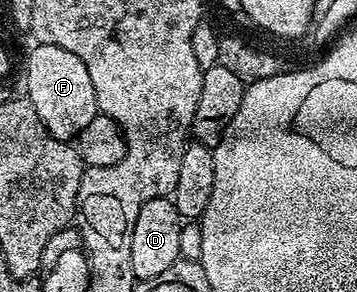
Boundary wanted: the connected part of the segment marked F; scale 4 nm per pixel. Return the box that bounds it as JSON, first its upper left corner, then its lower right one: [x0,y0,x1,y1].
[25,43,100,141]

